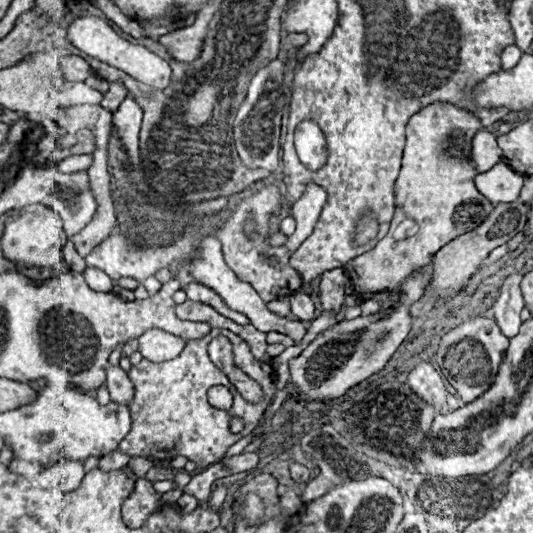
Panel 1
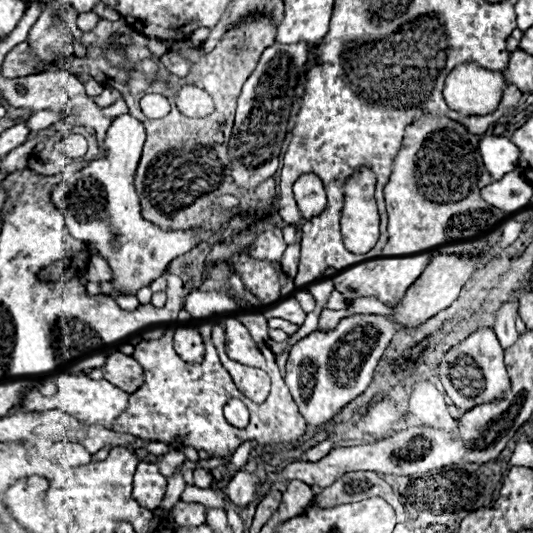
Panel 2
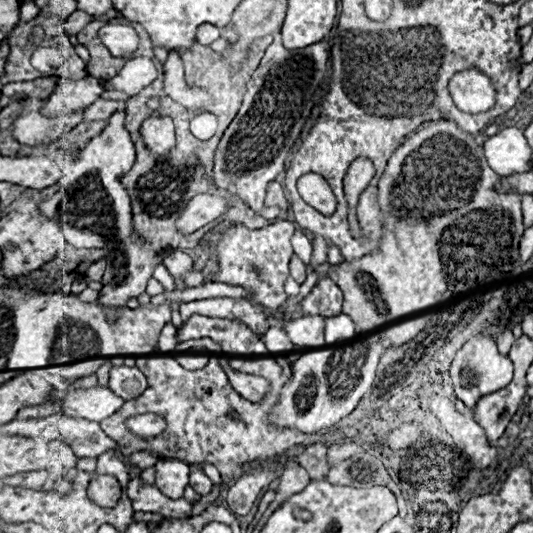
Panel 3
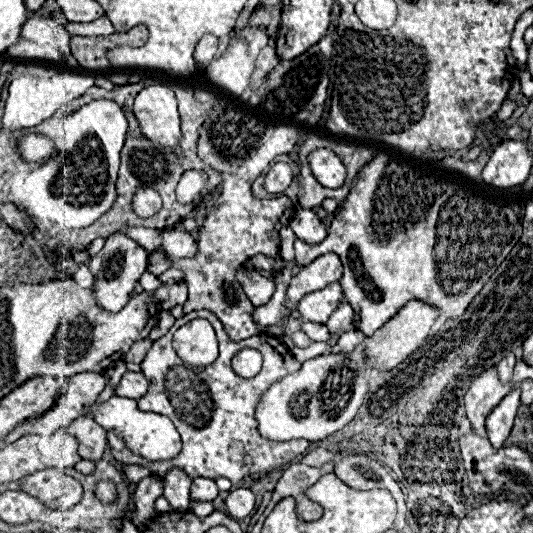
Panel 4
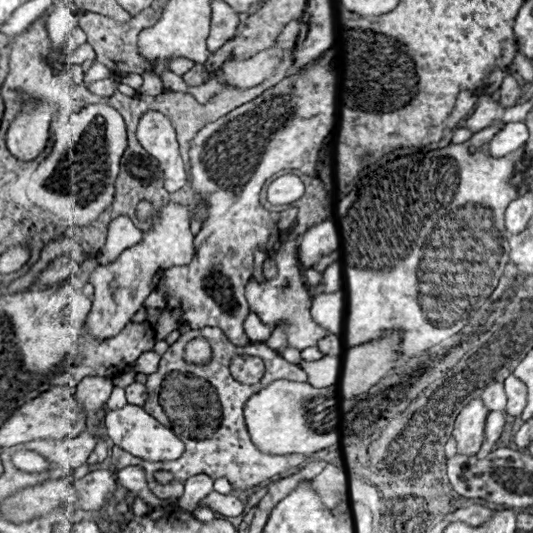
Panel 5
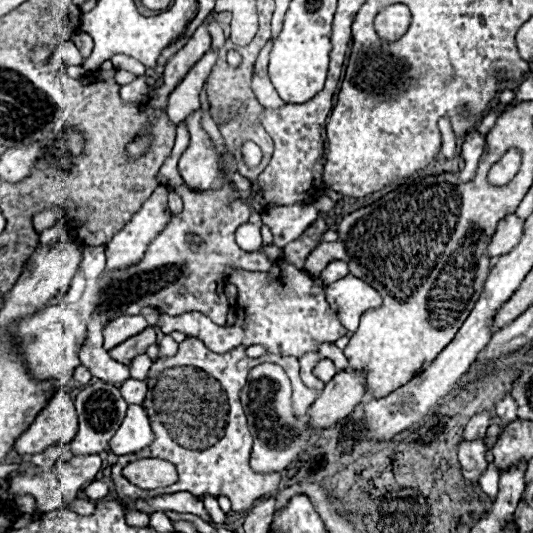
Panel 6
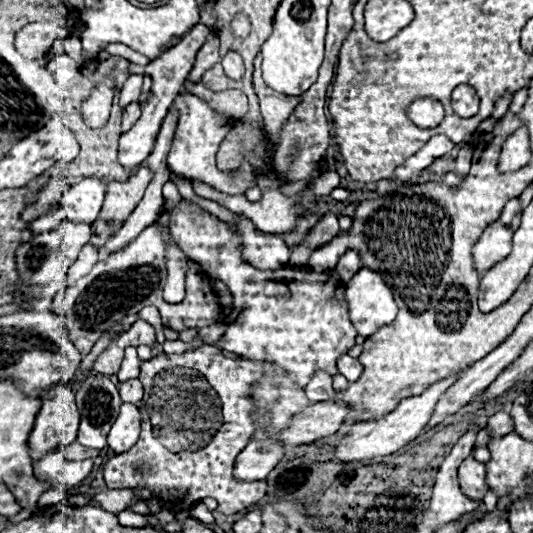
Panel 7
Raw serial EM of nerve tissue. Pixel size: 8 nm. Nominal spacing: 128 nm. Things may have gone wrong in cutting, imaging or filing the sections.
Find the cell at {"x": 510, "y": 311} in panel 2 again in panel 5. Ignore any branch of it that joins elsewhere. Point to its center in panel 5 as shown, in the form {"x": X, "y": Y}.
{"x": 494, "y": 396}

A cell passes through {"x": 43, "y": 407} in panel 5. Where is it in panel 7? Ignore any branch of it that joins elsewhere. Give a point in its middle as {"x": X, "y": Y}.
{"x": 59, "y": 423}

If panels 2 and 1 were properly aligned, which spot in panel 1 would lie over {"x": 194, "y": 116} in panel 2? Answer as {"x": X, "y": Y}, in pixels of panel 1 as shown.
{"x": 191, "y": 105}

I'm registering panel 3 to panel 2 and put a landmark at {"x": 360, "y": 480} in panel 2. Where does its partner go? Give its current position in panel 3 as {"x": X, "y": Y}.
{"x": 360, "y": 467}

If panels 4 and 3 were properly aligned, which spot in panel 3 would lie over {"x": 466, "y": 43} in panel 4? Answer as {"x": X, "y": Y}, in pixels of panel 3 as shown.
{"x": 472, "y": 31}

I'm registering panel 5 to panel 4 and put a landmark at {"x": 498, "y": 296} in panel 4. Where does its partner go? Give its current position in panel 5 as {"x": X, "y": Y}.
{"x": 493, "y": 314}

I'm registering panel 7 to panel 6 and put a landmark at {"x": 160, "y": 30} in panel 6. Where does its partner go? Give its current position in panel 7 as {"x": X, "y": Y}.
{"x": 159, "y": 24}

